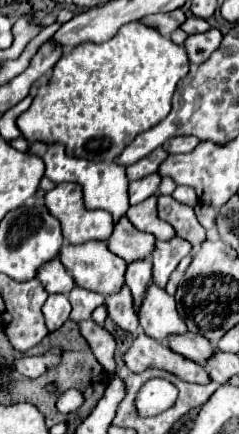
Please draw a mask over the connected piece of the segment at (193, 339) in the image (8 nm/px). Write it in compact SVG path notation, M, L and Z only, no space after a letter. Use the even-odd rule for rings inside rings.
M186 333L186 335L176 335L176 337L170 337L168 341L170 349L196 361L196 363L206 363L206 359L210 359L218 347L208 343L204 337L198 337L194 333Z

